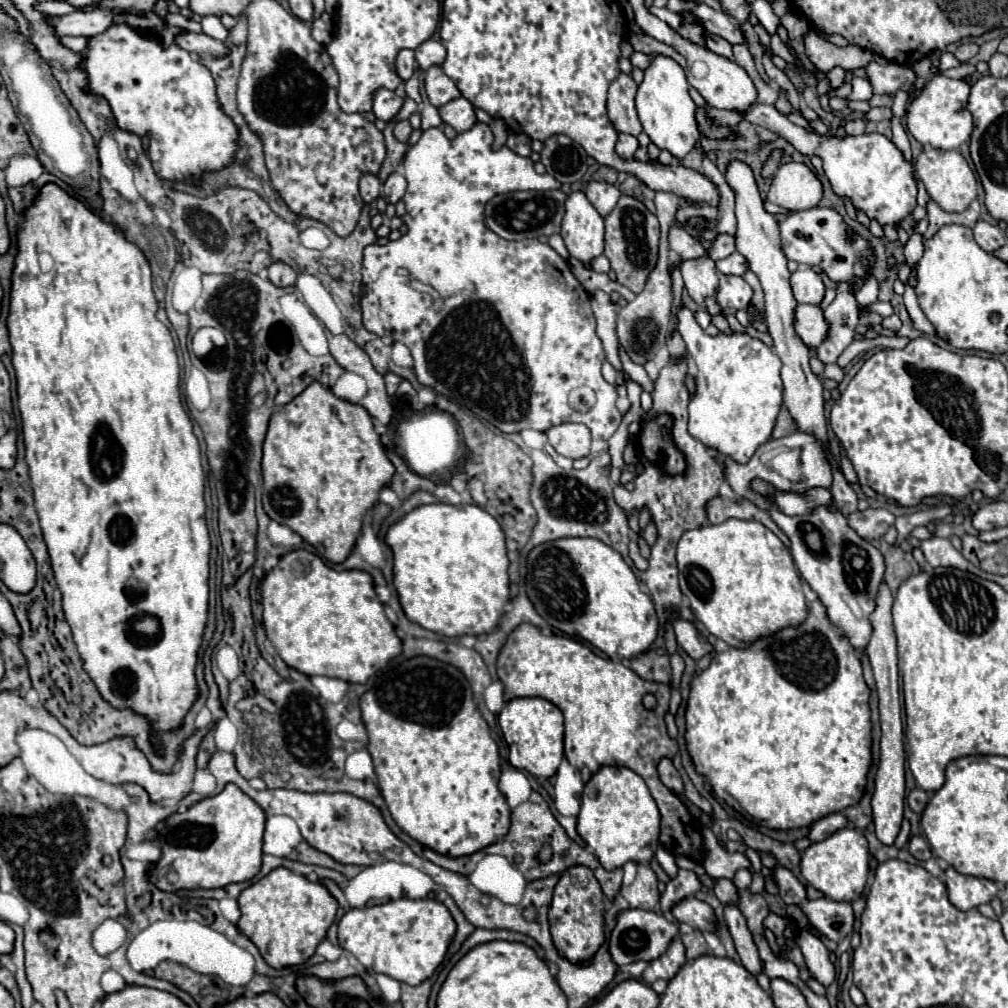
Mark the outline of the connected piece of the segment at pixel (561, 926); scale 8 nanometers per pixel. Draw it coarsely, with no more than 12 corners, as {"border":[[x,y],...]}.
{"border":[[585,865],[559,875],[549,923],[569,961],[603,943],[603,891]]}

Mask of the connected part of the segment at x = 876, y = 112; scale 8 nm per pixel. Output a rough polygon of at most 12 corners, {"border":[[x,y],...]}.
{"border":[[873,107],[865,113],[867,121],[891,119],[885,107]]}

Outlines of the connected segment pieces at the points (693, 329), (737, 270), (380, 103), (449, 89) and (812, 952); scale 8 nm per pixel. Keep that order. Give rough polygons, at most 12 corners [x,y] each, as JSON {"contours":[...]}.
{"contours":[[[685,305],[699,367],[689,433],[747,463],[783,405],[781,359],[745,333],[709,337]],[[739,253],[717,261],[723,275],[743,275],[747,259]],[[381,89],[373,99],[373,113],[391,121],[403,107],[403,97]],[[437,65],[425,73],[425,91],[435,107],[461,97]],[[797,931],[811,975],[825,987],[835,981],[835,967],[819,937]]]}

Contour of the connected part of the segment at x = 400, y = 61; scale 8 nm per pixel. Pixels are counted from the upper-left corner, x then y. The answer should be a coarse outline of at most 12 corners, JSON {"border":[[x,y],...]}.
{"border":[[403,49],[397,55],[395,67],[403,81],[415,71],[415,53]]}

